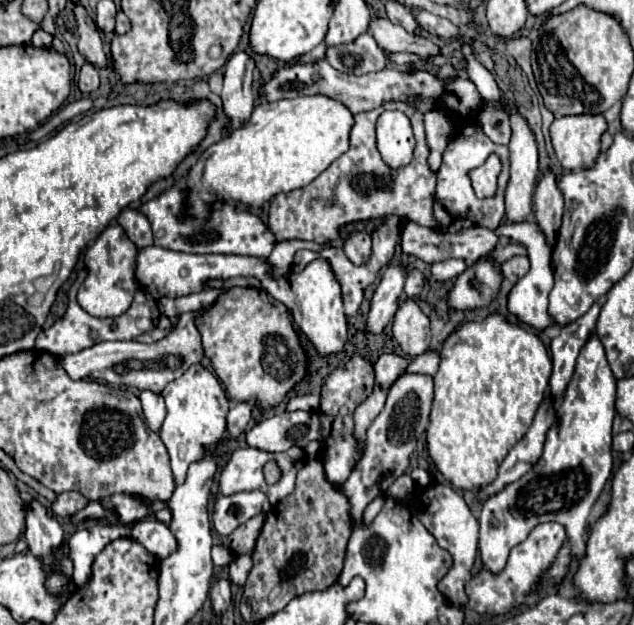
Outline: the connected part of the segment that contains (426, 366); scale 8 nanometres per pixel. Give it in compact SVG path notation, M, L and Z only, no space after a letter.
M428 351L420 357L410 359L410 365L404 373L422 373L422 375L434 375L438 371L438 353Z

